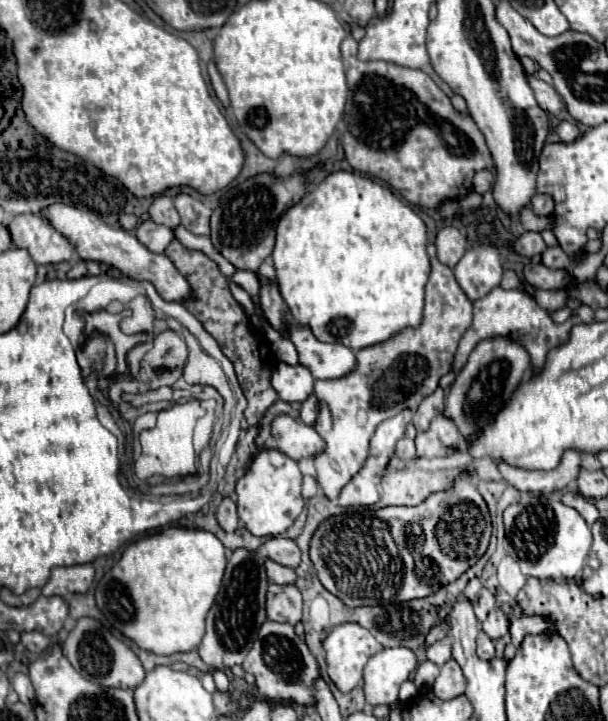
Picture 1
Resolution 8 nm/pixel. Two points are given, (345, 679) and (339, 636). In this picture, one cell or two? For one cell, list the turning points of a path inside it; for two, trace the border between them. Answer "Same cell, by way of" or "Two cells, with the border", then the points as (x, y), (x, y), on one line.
Same cell, by way of (342, 665), (348, 638)

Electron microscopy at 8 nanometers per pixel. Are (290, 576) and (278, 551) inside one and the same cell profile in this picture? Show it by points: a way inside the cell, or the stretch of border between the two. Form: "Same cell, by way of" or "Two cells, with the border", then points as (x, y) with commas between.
Two cells, with the border (266, 559), (272, 559), (273, 561), (275, 561), (275, 563), (279, 563), (279, 565), (285, 565), (285, 567), (292, 567), (293, 569), (296, 569)

